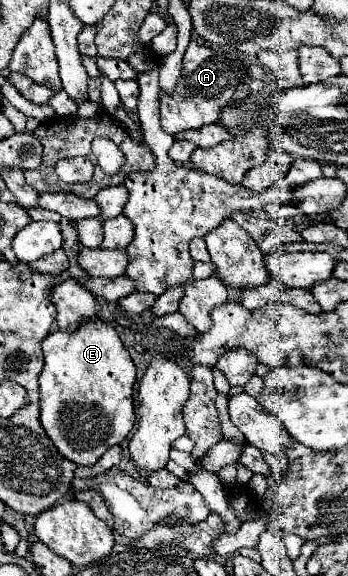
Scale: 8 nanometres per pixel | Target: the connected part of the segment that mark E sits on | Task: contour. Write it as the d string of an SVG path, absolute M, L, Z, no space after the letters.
M88 321L78 331L56 331L42 341L44 369L40 373L40 425L60 455L76 465L94 465L110 447L120 445L134 427L132 387L136 367L112 323Z

